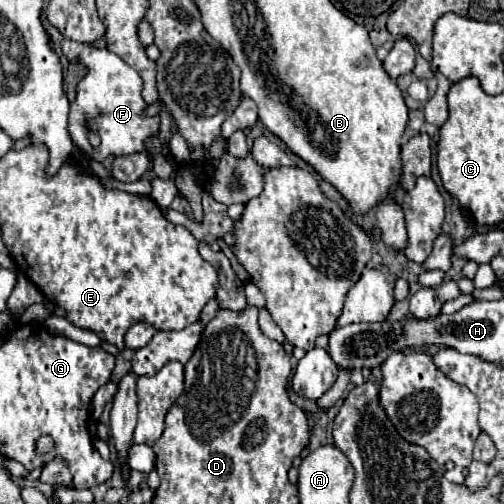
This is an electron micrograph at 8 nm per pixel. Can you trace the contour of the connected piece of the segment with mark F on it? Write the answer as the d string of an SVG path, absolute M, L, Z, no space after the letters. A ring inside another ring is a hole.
M66 39L62 43L62 53L68 57L68 61L80 61L88 69L88 73L78 81L76 101L70 105L68 131L72 135L72 141L78 145L78 149L86 157L92 157L96 161L104 161L108 155L118 157L118 155L132 155L132 153L144 151L144 139L158 131L160 119L158 115L156 117L144 115L146 103L142 99L140 75L108 49L98 49L92 45ZM86 123L90 123L92 129L98 131L102 139L98 149L94 149L88 141L88 133L84 127Z

